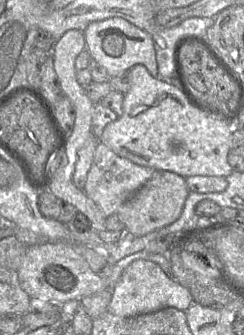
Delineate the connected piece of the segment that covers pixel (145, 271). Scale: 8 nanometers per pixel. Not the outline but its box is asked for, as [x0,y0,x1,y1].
[107,259,193,317]

